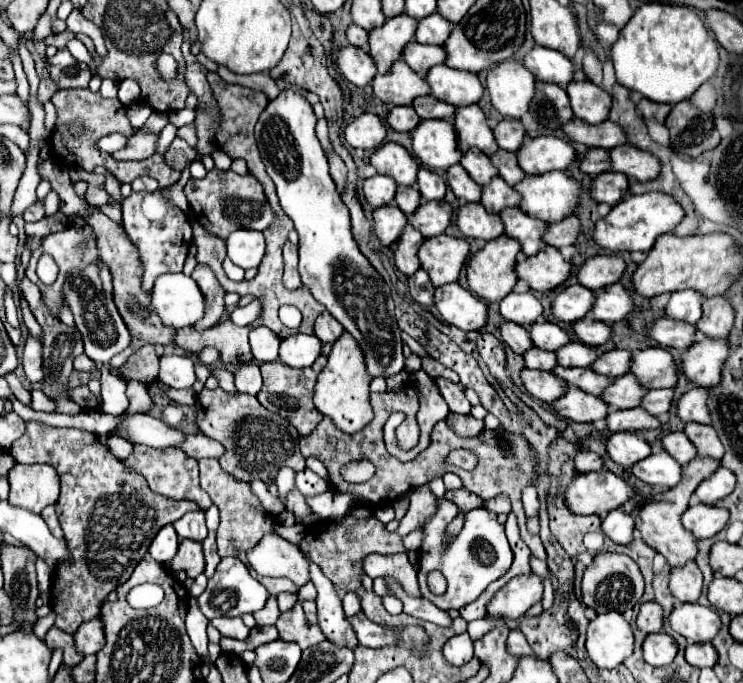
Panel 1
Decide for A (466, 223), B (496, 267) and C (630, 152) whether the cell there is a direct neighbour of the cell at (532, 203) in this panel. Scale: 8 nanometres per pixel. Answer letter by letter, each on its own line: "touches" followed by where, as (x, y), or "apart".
A: apart
B: apart
C: apart

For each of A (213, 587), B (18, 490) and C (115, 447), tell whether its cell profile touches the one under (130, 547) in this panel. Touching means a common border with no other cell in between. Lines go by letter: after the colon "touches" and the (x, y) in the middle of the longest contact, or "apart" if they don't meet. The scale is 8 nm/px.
A: apart
B: touches (53, 468)
C: touches (108, 449)

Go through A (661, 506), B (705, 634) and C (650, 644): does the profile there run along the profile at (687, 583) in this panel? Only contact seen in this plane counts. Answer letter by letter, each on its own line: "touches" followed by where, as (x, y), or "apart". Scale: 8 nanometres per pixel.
A: touches (683, 565)
B: touches (686, 602)
C: apart

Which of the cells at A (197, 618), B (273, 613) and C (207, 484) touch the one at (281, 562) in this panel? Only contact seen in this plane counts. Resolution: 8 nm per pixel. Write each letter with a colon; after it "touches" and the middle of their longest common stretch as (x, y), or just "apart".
A: apart
B: apart
C: touches (267, 575)

